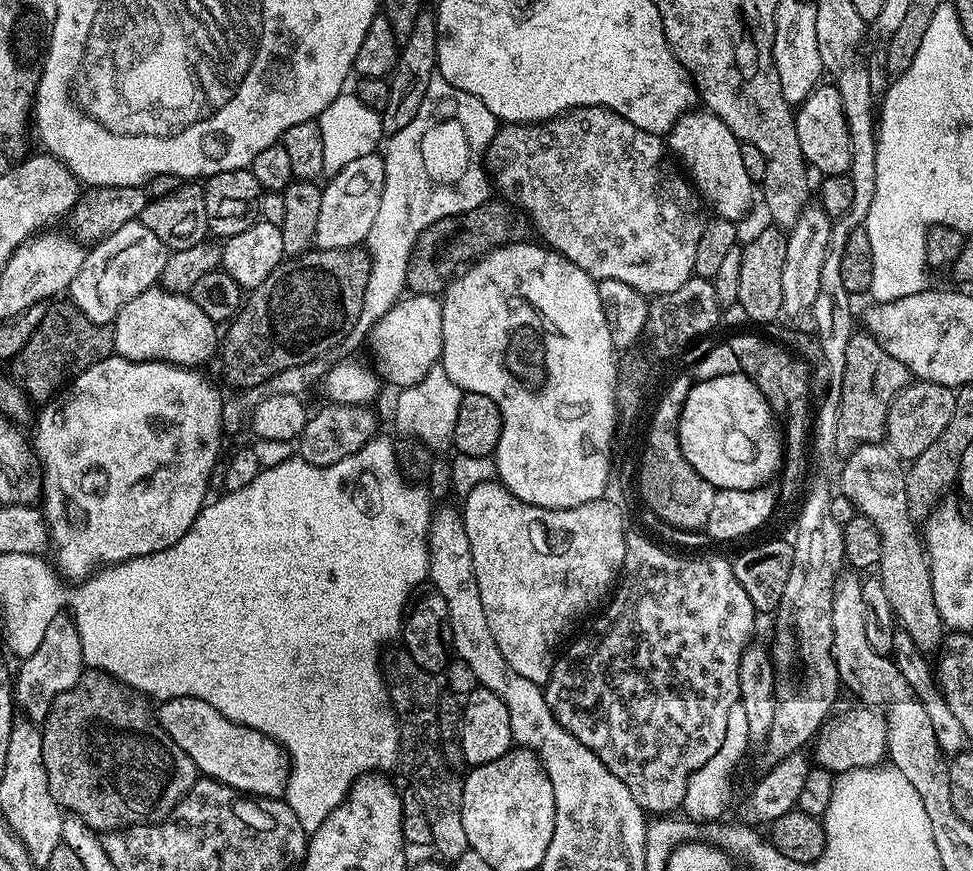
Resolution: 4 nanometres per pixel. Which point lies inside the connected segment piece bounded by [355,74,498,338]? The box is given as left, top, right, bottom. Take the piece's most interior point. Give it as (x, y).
(435, 167)

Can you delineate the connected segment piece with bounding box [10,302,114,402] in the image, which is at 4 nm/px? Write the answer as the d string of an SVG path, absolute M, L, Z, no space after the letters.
M71 302L63 303L53 303L49 307L30 342L22 346L10 364L12 379L23 388L24 395L32 402L51 400L73 379L74 374L85 372L94 366L94 362L105 360L114 352L111 327L90 322Z

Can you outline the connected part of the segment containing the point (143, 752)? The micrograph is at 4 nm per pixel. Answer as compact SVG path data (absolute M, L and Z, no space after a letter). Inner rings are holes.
M95 670L85 671L73 688L54 698L48 717L42 722L42 762L46 766L48 793L52 795L56 805L65 813L80 816L82 822L86 822L97 834L118 832L132 827L133 824L157 824L159 820L168 819L172 815L174 806L178 806L178 802L195 786L198 779L198 773L191 758L160 729L153 705L133 688L126 688L114 677Z

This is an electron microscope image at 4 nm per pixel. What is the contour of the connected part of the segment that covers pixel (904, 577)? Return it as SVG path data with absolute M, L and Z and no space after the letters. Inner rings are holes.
M880 442L858 444L849 452L852 453L840 468L838 492L850 500L859 515L870 518L870 522L878 526L878 534L882 538L878 577L884 587L887 604L896 616L900 615L903 631L910 634L917 647L935 645L945 635L946 629L934 606L932 569L928 566L926 550L906 506L905 465L890 447Z

